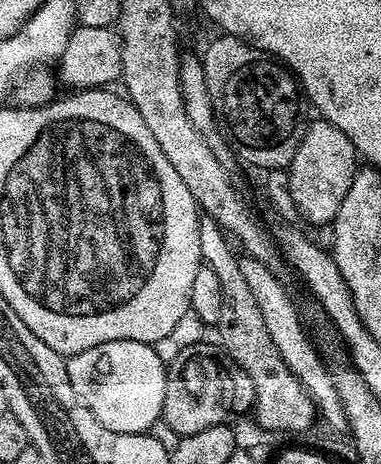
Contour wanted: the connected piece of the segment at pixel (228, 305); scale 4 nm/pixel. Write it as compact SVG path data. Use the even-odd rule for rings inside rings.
M202 216L199 223L199 251L202 262L219 275L219 287L223 290L223 315L219 315L219 323L215 327L215 333L221 336L220 348L245 370L251 383L255 383L255 420L273 435L301 433L311 428L317 417L313 400L307 395L303 383L295 379L291 367L283 363L283 355L275 351L275 343L271 343L271 335L267 335L259 303L255 303L255 295L251 295L243 279L243 271L239 271L237 266L239 257L231 248L230 238L217 226L215 219L207 216Z

